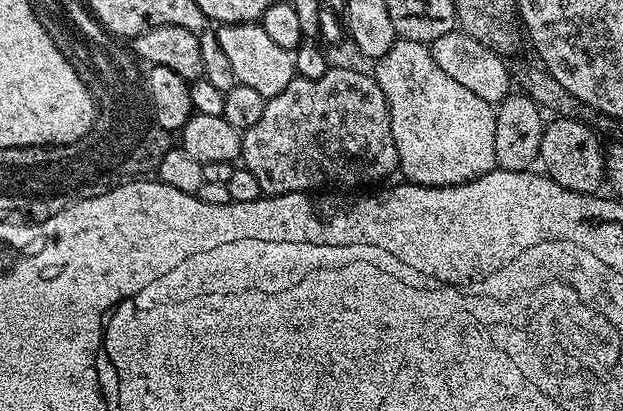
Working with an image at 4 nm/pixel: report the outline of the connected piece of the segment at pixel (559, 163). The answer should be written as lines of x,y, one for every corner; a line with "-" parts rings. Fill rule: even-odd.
554,117
544,126
541,135
541,143
538,148
539,162
543,164
543,170
554,182
560,183
566,190
574,190
577,193
595,194
605,182
606,158
601,138
576,117

